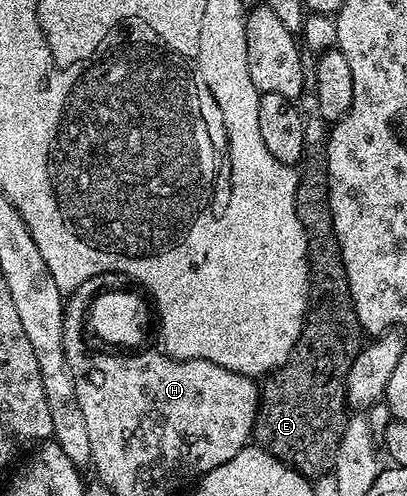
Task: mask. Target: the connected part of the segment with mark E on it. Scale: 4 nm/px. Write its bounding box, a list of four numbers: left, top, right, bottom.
[253,273,363,477]

